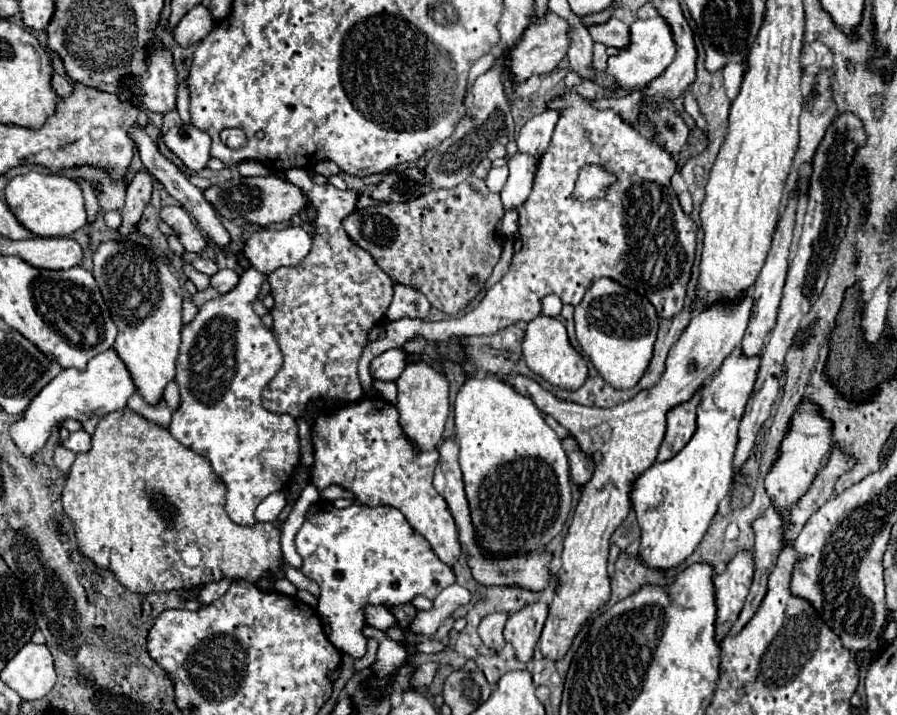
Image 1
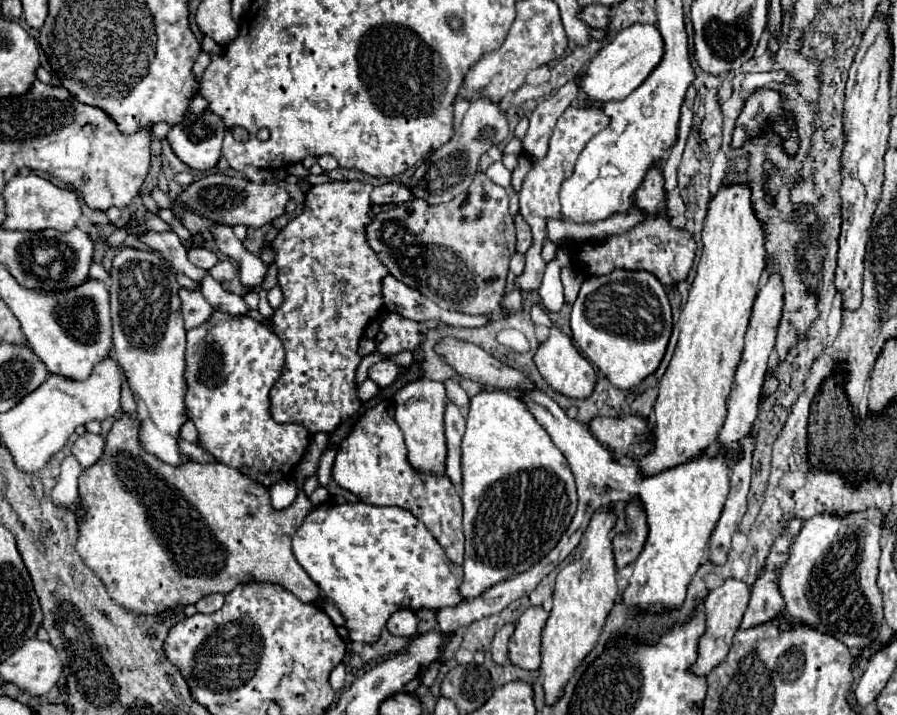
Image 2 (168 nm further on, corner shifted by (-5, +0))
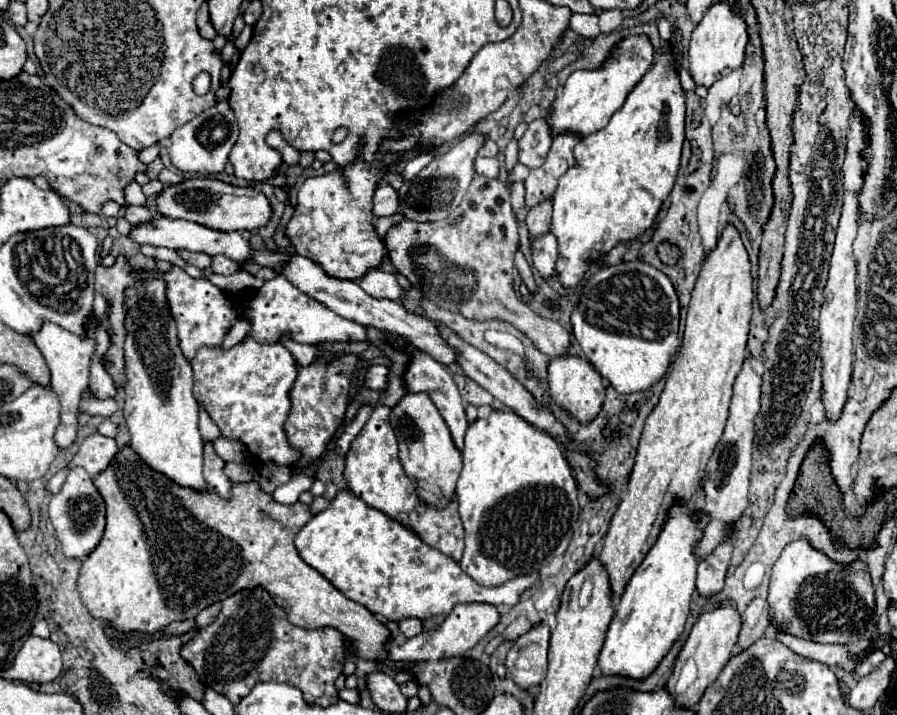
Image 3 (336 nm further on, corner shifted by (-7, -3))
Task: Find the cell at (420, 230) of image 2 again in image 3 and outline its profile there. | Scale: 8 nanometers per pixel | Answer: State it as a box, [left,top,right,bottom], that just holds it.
[385,174,569,358]

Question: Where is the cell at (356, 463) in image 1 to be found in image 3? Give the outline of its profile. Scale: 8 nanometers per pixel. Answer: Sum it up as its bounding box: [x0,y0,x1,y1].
[343,404,463,562]

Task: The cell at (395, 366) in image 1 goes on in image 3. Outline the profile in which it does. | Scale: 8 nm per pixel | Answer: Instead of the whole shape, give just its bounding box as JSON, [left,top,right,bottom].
[365,366,387,390]

